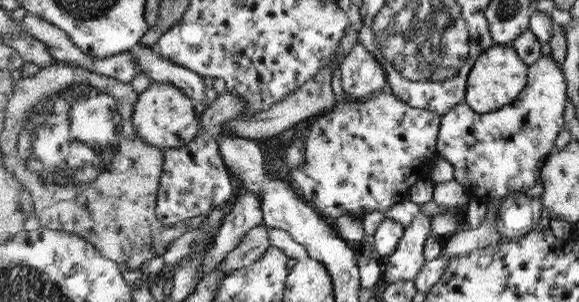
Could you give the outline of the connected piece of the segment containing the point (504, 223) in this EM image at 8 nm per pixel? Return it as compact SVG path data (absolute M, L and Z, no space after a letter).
M524 193L511 195L499 205L494 226L505 242L514 242L535 228L541 215L543 203L540 197L529 197Z

